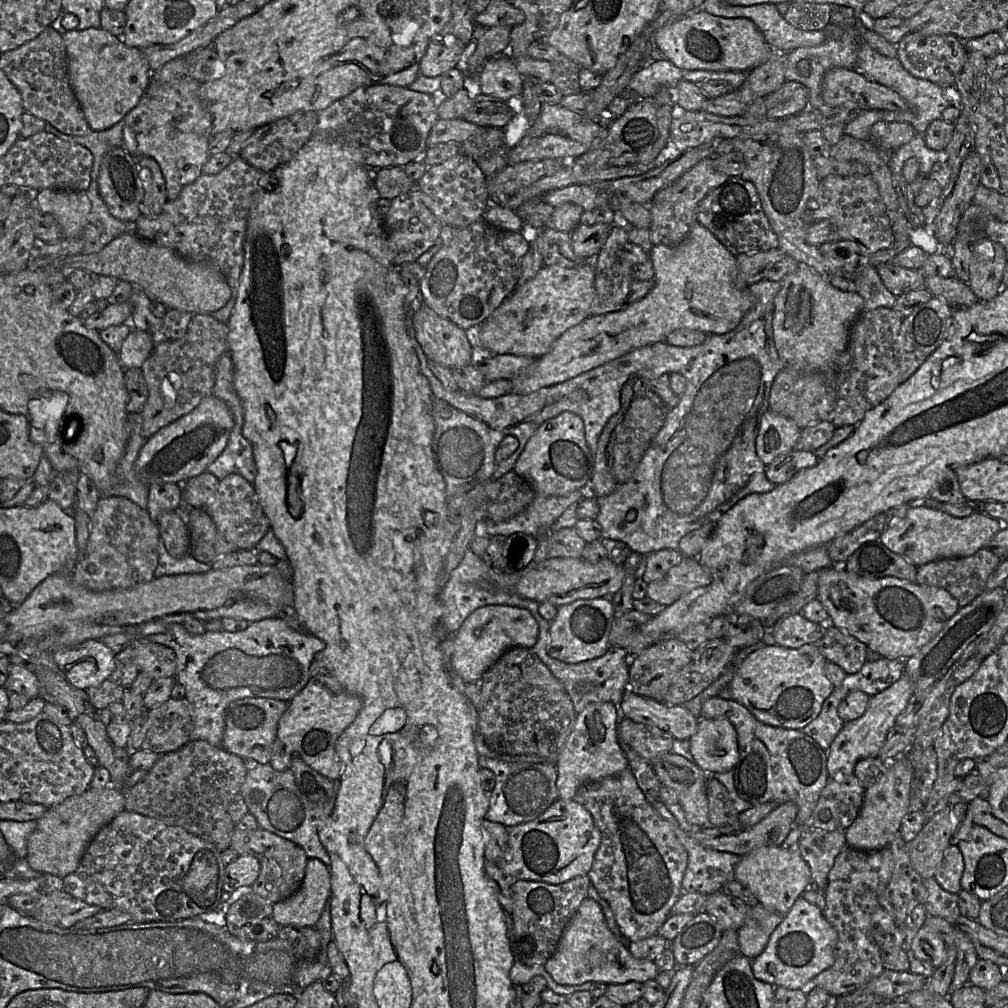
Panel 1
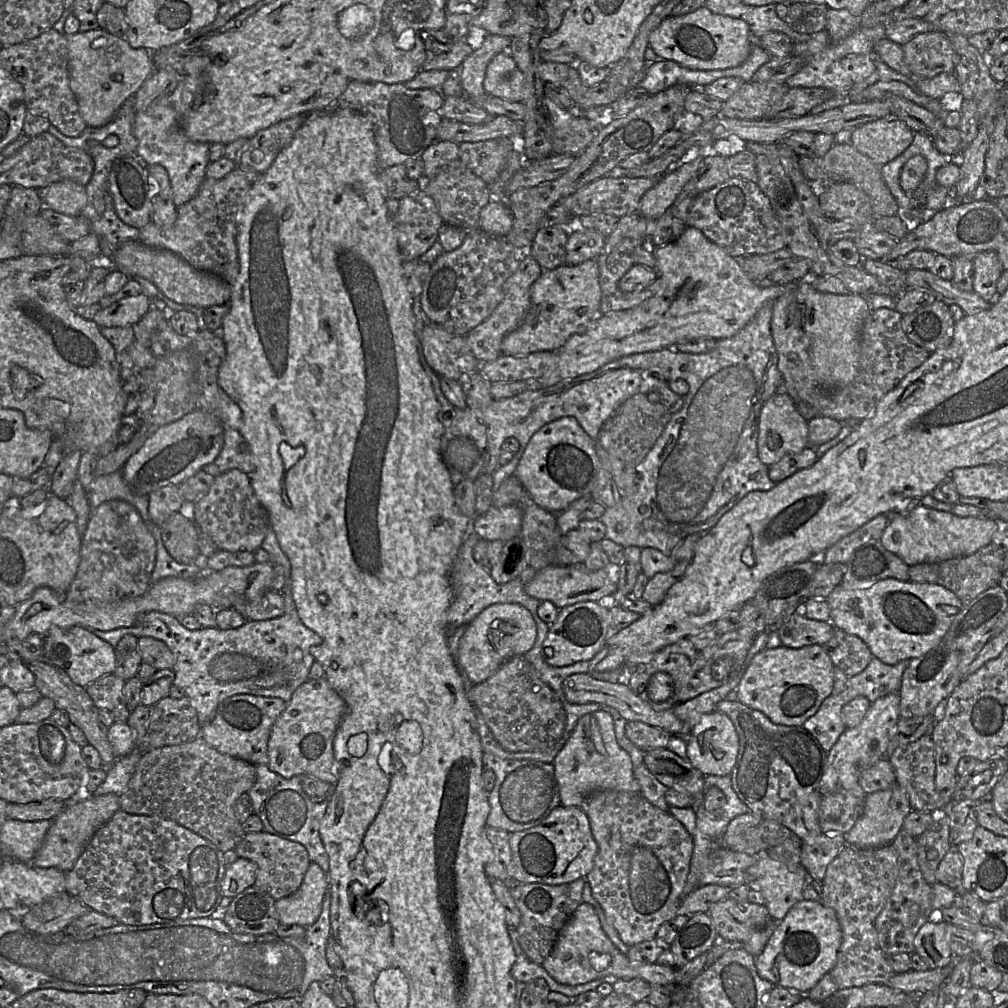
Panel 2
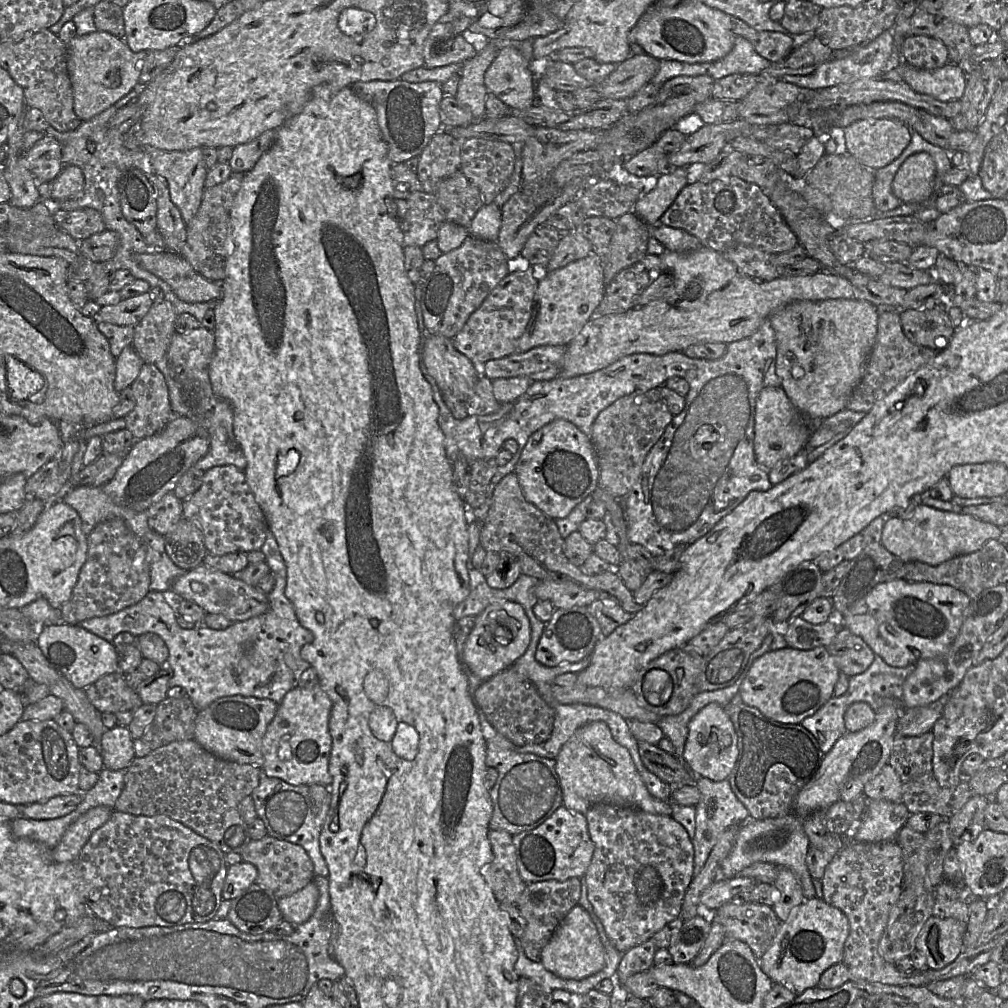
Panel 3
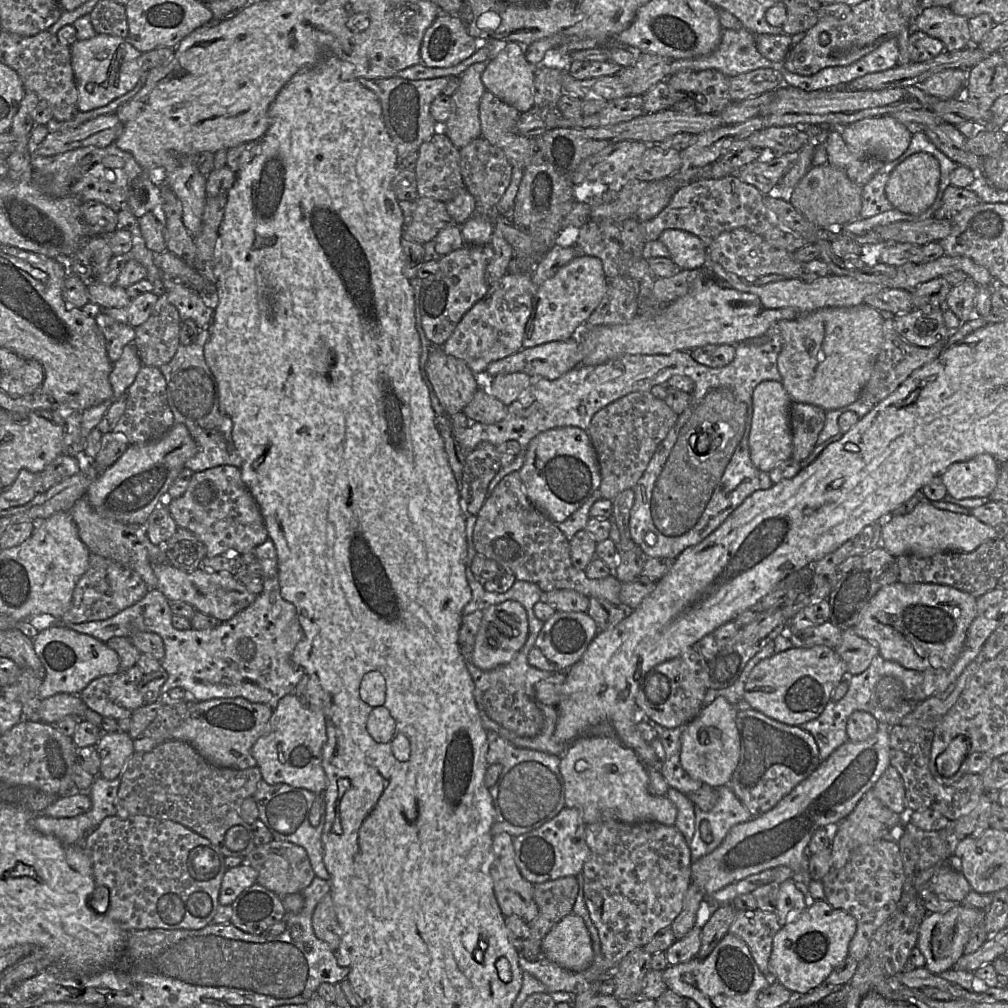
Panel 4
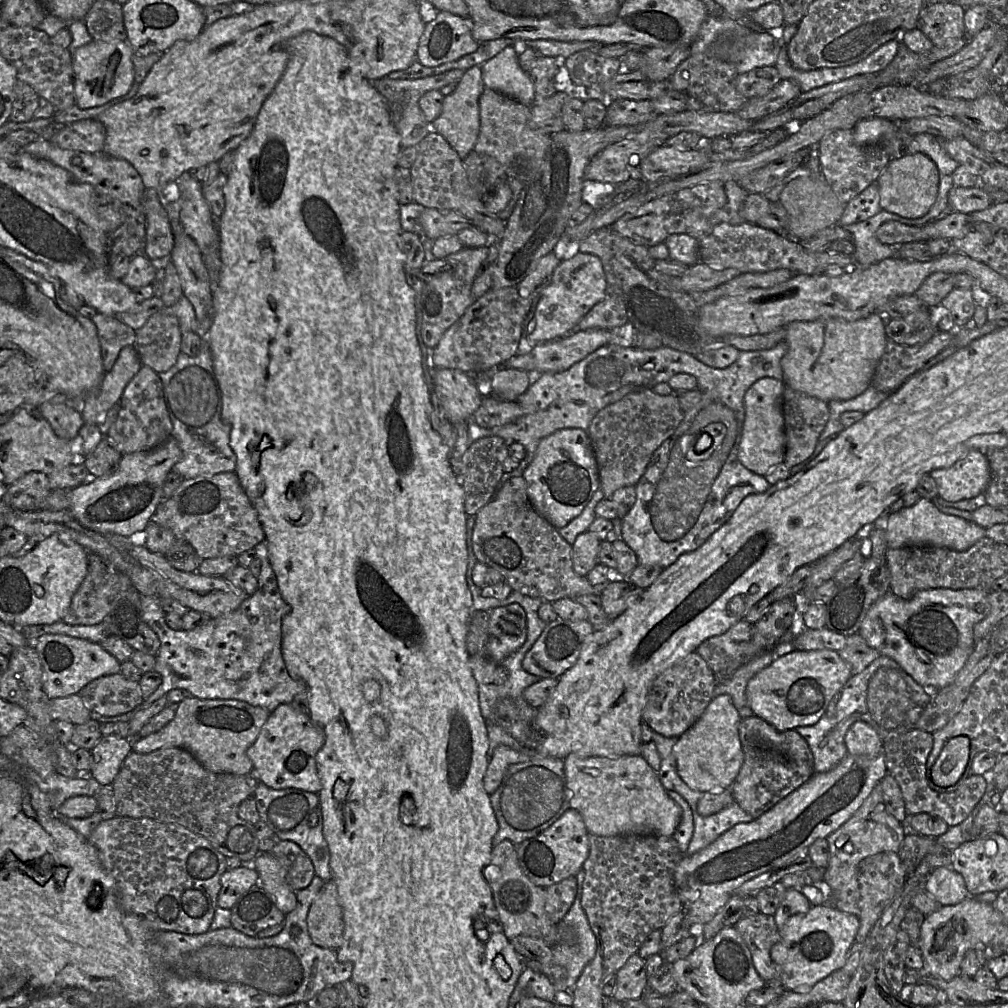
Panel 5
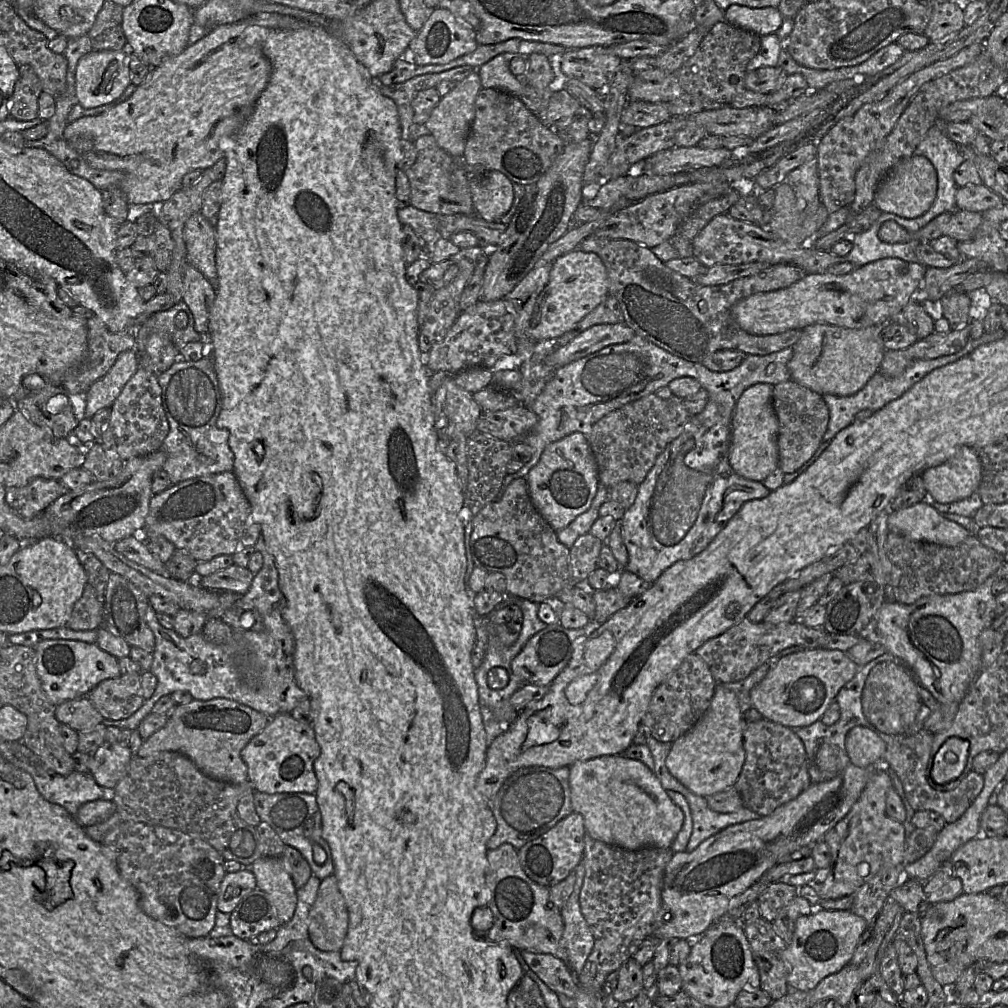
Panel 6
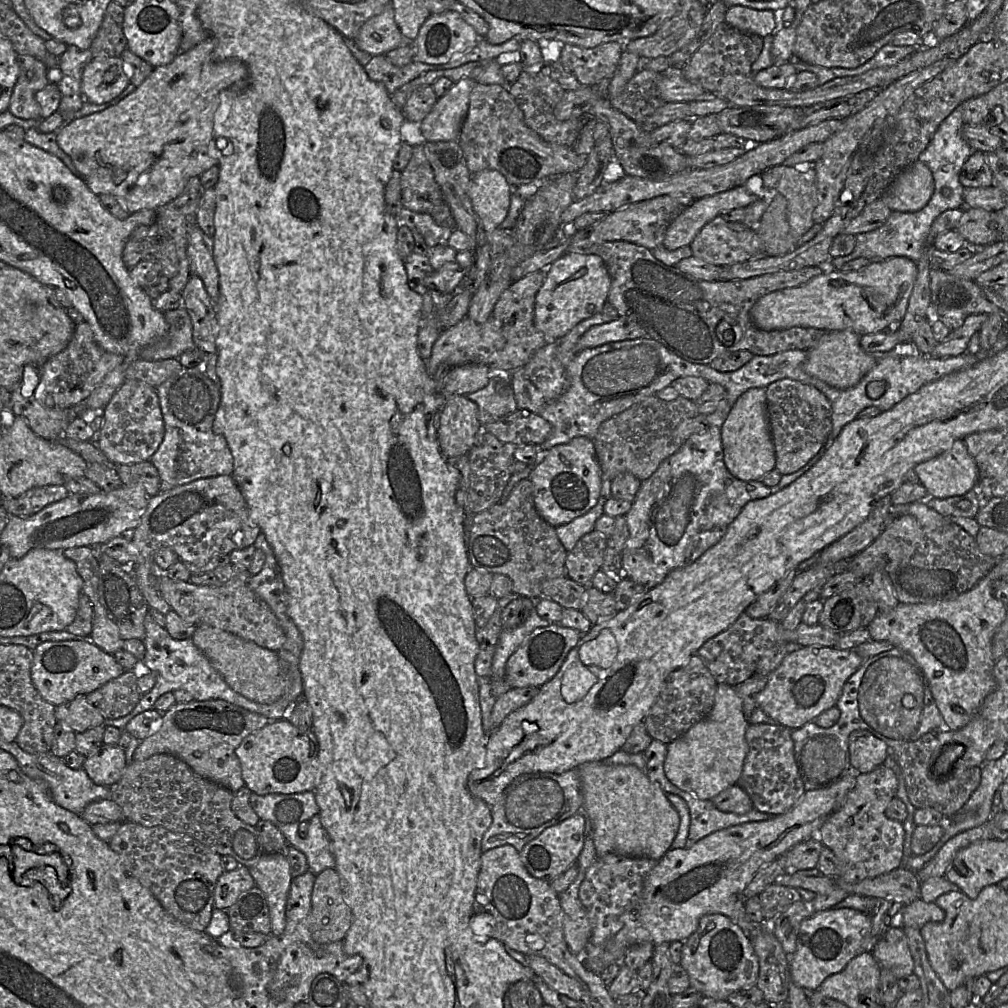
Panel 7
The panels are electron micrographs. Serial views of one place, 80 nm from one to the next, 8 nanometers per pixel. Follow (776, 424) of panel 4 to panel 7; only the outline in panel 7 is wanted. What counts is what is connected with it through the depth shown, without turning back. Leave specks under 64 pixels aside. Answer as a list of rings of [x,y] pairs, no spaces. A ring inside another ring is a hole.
[[[752,388],[741,394],[721,429],[723,460],[737,479],[756,481],[775,469],[775,448],[770,432],[765,388]]]

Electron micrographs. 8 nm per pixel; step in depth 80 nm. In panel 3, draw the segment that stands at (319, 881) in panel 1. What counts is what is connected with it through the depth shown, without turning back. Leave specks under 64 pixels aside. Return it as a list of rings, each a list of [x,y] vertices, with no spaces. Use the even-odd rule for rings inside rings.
[[[313,880],[301,890],[279,898],[277,904],[283,919],[297,926],[313,915],[318,899],[319,890]]]

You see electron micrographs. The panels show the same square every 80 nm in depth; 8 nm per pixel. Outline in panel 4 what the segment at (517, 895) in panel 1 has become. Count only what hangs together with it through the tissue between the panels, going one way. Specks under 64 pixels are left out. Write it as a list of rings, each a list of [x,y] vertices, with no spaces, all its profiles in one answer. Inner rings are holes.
[[[567,876],[557,880],[534,885],[534,900],[538,908],[536,917],[528,923],[531,936],[525,941],[522,956],[528,961],[537,961],[542,957],[542,941],[547,933],[565,916],[572,913],[578,894],[578,883],[575,876]]]

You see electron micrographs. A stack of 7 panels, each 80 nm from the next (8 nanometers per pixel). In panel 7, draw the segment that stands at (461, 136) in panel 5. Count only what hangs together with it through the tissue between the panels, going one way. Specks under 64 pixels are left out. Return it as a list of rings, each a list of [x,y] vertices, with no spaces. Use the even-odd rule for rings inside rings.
[[[461,79],[438,98],[429,114],[421,121],[421,132],[426,141],[458,140],[466,119],[470,94],[477,83],[474,79]]]

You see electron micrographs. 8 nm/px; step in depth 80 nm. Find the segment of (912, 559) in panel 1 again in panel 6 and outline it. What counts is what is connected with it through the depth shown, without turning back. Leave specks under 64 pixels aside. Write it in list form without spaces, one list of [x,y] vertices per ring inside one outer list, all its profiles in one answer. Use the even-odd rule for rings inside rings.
[[[925,501],[890,512],[888,529],[914,541],[947,547],[956,547],[971,535]]]

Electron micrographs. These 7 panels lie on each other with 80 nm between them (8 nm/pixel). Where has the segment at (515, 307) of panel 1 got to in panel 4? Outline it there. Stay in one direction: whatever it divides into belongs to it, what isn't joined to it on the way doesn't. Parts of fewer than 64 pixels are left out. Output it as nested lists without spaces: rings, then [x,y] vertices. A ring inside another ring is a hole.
[[[584,253],[577,255],[537,288],[523,336],[523,348],[577,337],[603,299],[607,288],[608,279],[601,260]]]

